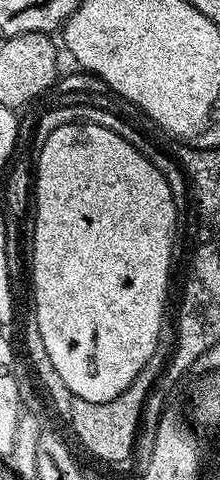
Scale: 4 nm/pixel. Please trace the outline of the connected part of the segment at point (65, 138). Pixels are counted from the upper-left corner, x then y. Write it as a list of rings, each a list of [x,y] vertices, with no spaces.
[[[74,121],[52,131],[40,144],[41,152],[37,155],[37,163],[35,162],[35,182],[37,184],[35,210],[33,213],[35,217],[35,229],[33,230],[33,295],[35,317],[38,318],[39,334],[43,339],[43,348],[47,351],[47,357],[50,358],[55,373],[59,373],[59,376],[62,377],[63,385],[67,385],[70,393],[83,401],[111,401],[111,397],[119,397],[119,393],[123,393],[123,389],[127,389],[127,385],[131,385],[131,381],[135,381],[135,377],[139,377],[139,369],[143,369],[143,365],[147,365],[147,361],[151,361],[151,353],[155,353],[155,349],[162,342],[161,322],[165,319],[165,294],[169,291],[169,266],[173,263],[173,234],[177,231],[179,209],[175,205],[173,194],[161,170],[146,155],[139,153],[139,149],[135,149],[135,145],[131,145],[128,139],[119,137],[119,133],[115,133],[111,129],[103,129],[96,121],[89,121],[89,123],[81,122]]]

